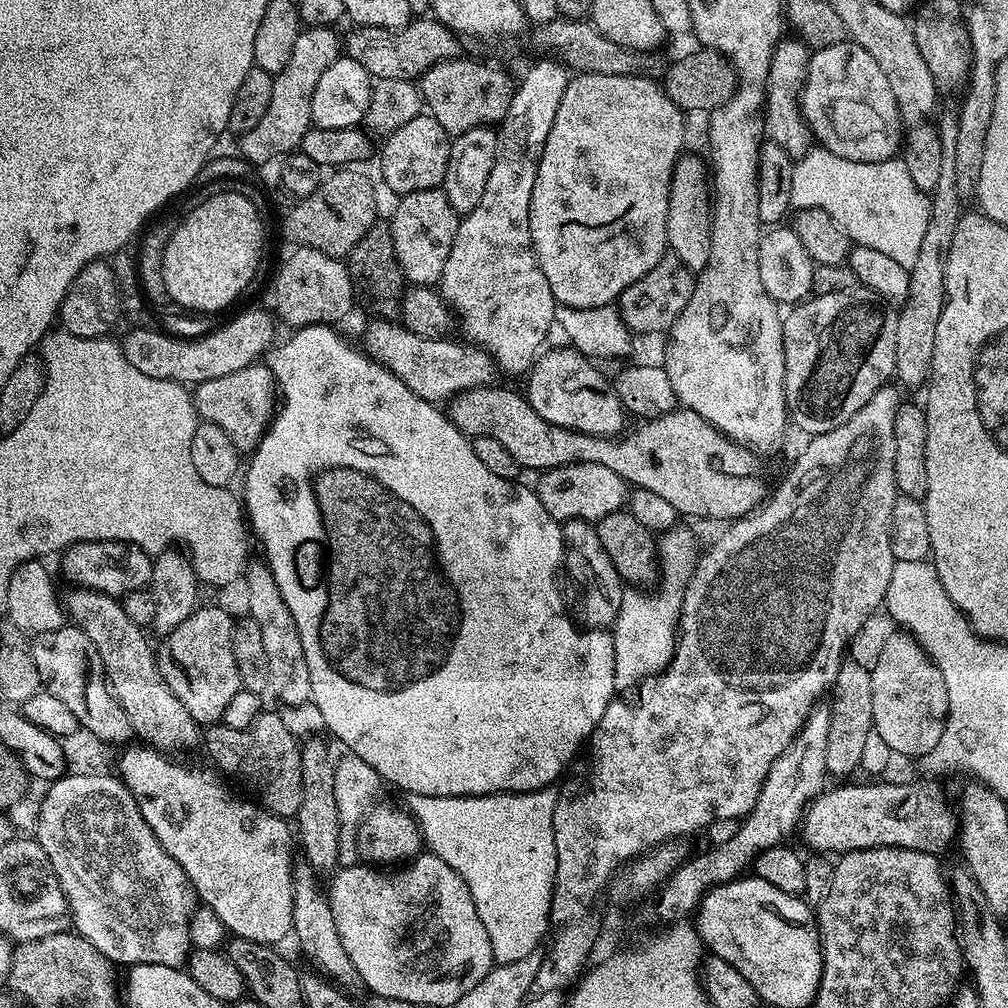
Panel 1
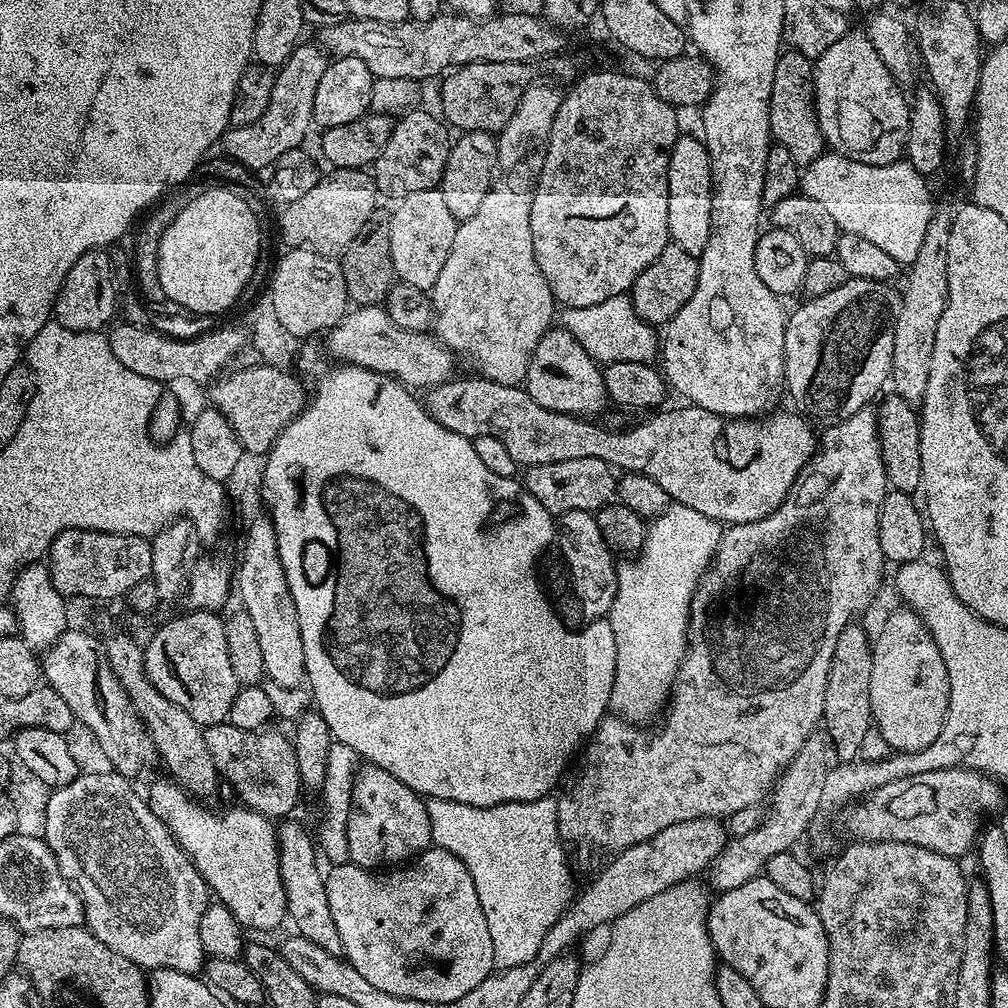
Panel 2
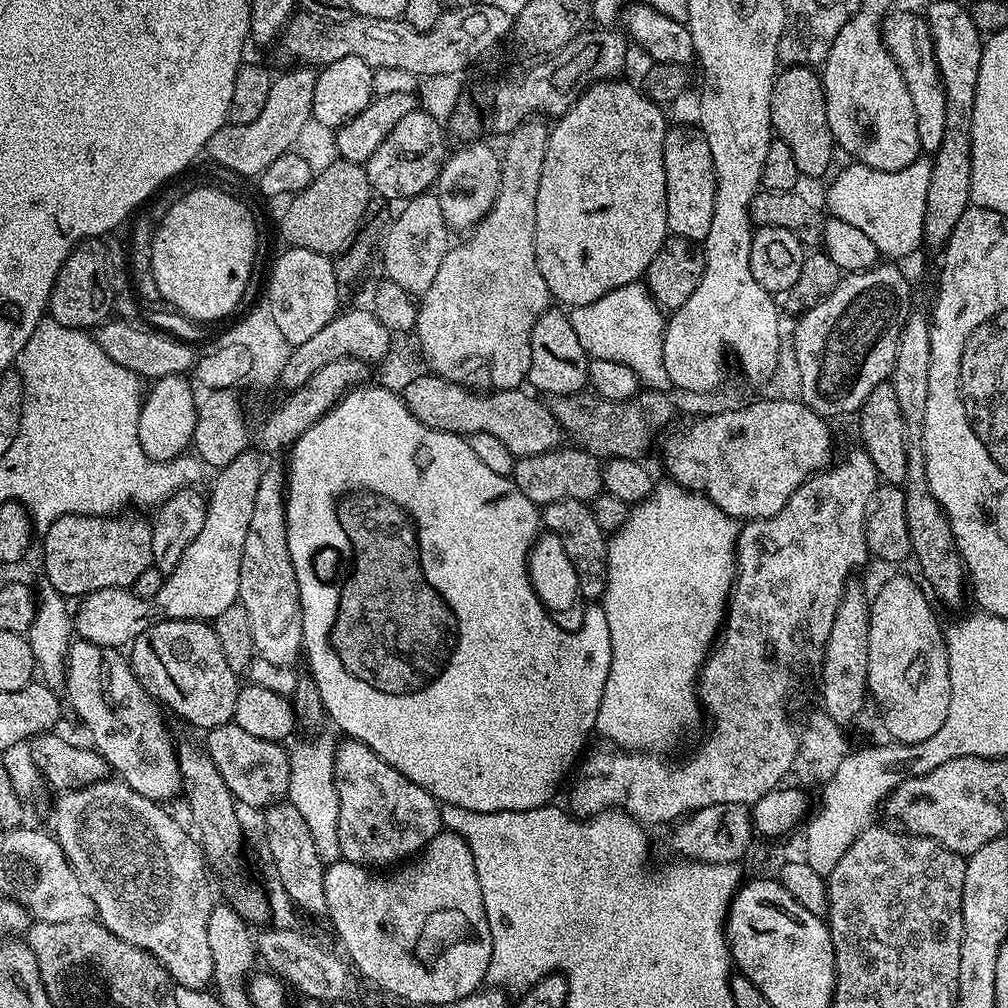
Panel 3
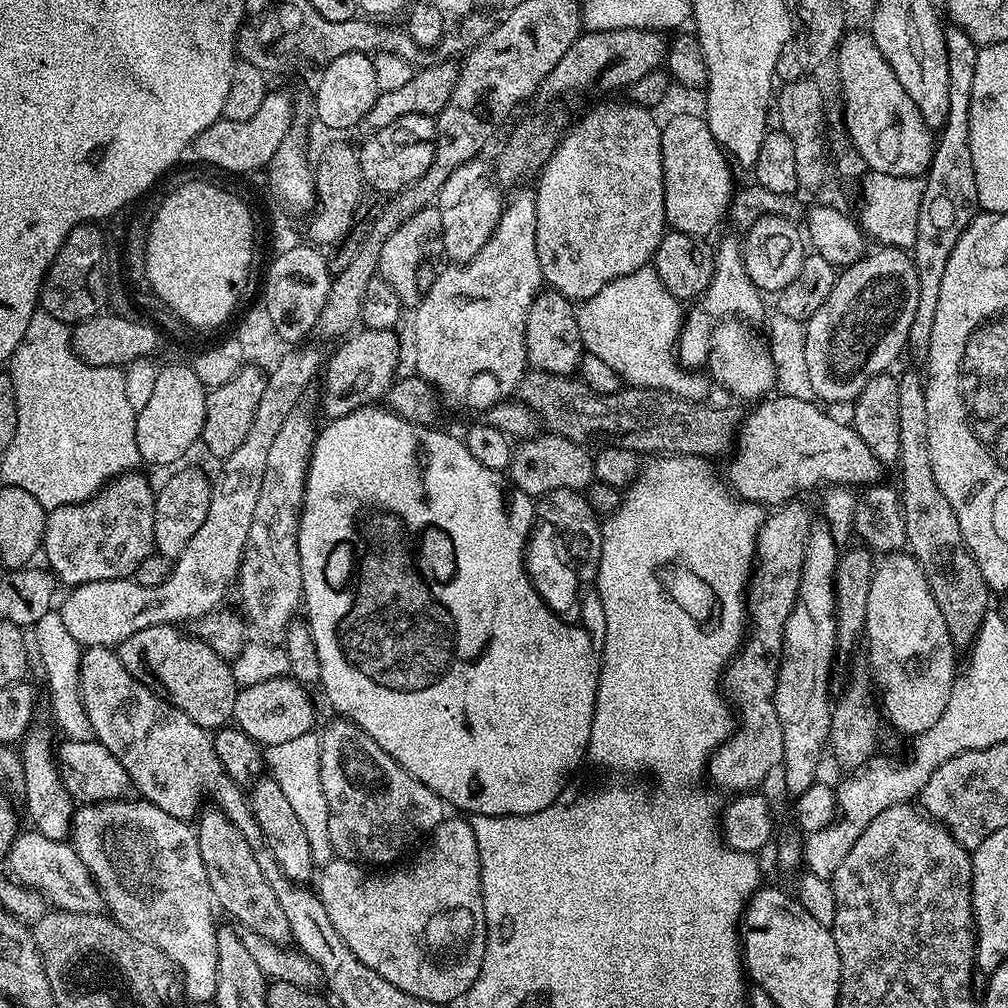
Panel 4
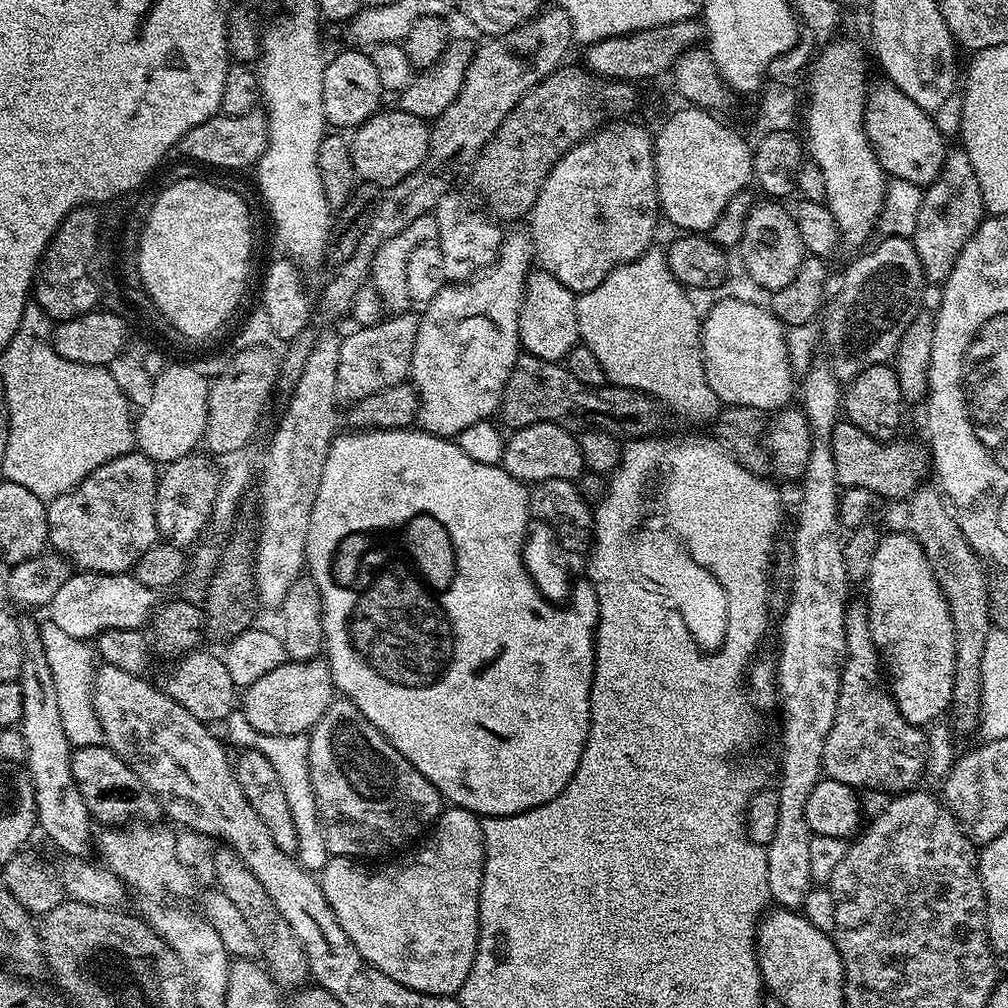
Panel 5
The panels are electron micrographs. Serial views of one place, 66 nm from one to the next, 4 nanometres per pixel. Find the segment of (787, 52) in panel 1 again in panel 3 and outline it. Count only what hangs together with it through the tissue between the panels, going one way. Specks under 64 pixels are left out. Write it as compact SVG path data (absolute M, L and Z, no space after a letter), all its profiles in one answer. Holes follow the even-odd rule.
M789 65L777 73L771 92L771 124L777 139L787 143L803 177L816 178L827 172L836 143L826 117L823 79L813 67Z

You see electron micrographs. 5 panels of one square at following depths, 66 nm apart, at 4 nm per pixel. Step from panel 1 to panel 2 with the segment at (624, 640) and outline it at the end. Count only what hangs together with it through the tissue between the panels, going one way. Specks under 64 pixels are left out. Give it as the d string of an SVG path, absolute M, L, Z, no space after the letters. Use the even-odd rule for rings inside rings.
M672 502L662 515L655 517L647 525L644 545L635 553L634 558L625 559L628 561L625 564L623 561L616 569L618 590L614 594L614 606L606 617L614 630L616 647L610 708L617 717L630 724L647 725L651 716L661 715L671 697L680 663L684 661L684 654L688 650L688 615L692 612L696 585L700 583L700 577L712 567L721 535L721 525L706 518L706 514L698 514L698 510L690 510L690 506Z

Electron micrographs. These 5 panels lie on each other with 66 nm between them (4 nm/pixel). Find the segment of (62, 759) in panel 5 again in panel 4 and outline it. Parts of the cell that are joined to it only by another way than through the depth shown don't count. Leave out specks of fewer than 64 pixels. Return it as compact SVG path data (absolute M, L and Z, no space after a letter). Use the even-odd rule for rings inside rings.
M33 726L25 734L18 748L20 765L24 768L22 789L24 788L24 804L28 807L28 816L32 819L31 827L35 831L59 841L67 841L72 831L72 814L74 798L66 790L56 768L56 754L52 732L48 728Z

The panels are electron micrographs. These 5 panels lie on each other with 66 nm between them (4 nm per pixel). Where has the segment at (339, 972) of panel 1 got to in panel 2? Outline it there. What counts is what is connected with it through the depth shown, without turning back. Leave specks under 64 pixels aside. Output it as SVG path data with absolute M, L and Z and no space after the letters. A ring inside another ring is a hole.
M288 818L277 827L276 841L278 842L278 866L282 874L282 886L286 890L286 902L288 903L287 919L292 920L292 924L299 935L306 937L310 942L317 946L322 946L323 950L329 951L330 954L343 957L344 947L342 938L338 938L338 926L334 926L334 918L330 914L330 898L326 898L326 876L320 872L320 864L316 861L318 858L318 844L306 829L300 824L295 824L295 819Z

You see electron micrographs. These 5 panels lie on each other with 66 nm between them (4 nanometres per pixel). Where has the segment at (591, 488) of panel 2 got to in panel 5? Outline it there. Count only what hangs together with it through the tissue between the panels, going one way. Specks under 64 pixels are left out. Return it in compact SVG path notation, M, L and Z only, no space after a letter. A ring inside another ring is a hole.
M538 422L528 424L525 428L515 429L511 435L507 437L504 446L502 466L515 480L521 480L524 485L535 486L547 480L576 482L584 475L586 469L580 441L562 426L550 422Z

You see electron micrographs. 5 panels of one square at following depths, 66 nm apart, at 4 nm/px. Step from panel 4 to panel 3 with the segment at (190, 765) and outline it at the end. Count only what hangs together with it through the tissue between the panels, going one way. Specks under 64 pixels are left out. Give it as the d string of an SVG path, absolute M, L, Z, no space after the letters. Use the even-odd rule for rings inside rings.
M73 639L68 650L67 671L64 673L62 688L64 692L68 691L68 700L76 711L75 719L89 728L93 734L96 751L103 756L119 779L129 784L138 794L157 802L169 802L168 800L174 799L176 795L181 795L180 768L176 765L176 744L168 737L168 728L164 725L165 713L161 705L153 700L138 682L123 651L98 646L89 640Z

